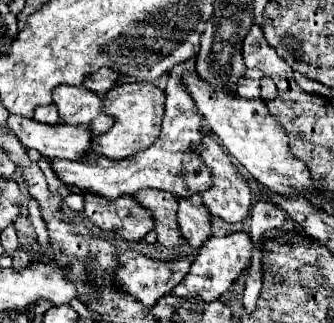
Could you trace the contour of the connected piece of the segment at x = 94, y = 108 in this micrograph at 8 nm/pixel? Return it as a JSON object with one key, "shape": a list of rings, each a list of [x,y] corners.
{"shape":[[[56,86],[54,104],[66,124],[90,126],[94,136],[104,134],[114,124],[114,118],[102,110],[100,96],[82,86]]]}

